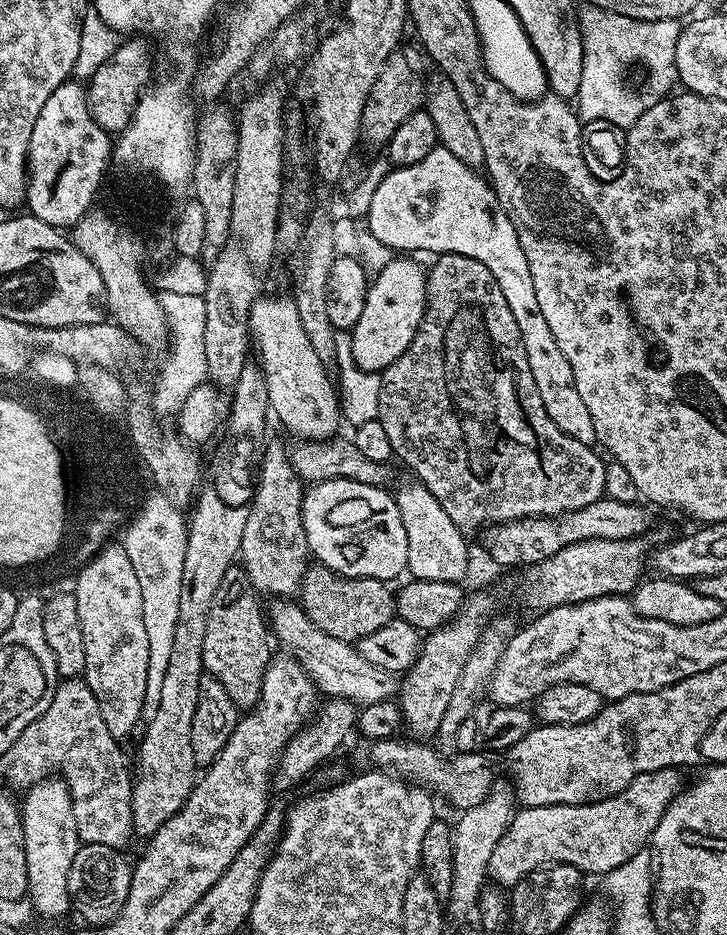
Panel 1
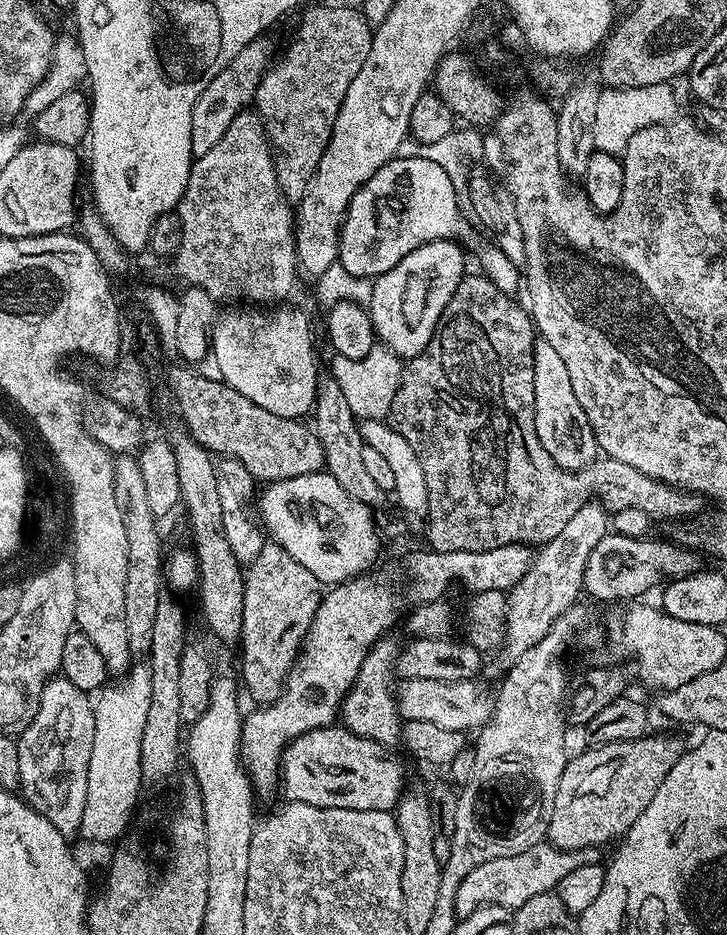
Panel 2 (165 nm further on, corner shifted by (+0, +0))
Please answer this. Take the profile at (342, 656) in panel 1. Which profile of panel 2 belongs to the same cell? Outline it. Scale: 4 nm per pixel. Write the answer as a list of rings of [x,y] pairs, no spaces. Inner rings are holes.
[[[434,678],[404,680],[397,697],[401,719],[431,722],[463,733],[478,730],[491,716],[493,701],[489,692],[487,694],[476,683],[474,680],[443,682]]]

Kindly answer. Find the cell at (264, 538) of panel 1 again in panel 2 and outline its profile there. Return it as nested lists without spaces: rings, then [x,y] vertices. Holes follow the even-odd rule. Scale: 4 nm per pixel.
[[[265,542],[258,556],[244,572],[240,676],[242,688],[256,699],[257,705],[271,704],[280,697],[288,671],[300,654],[304,635],[320,605],[322,585],[302,562],[294,562],[281,544]]]

